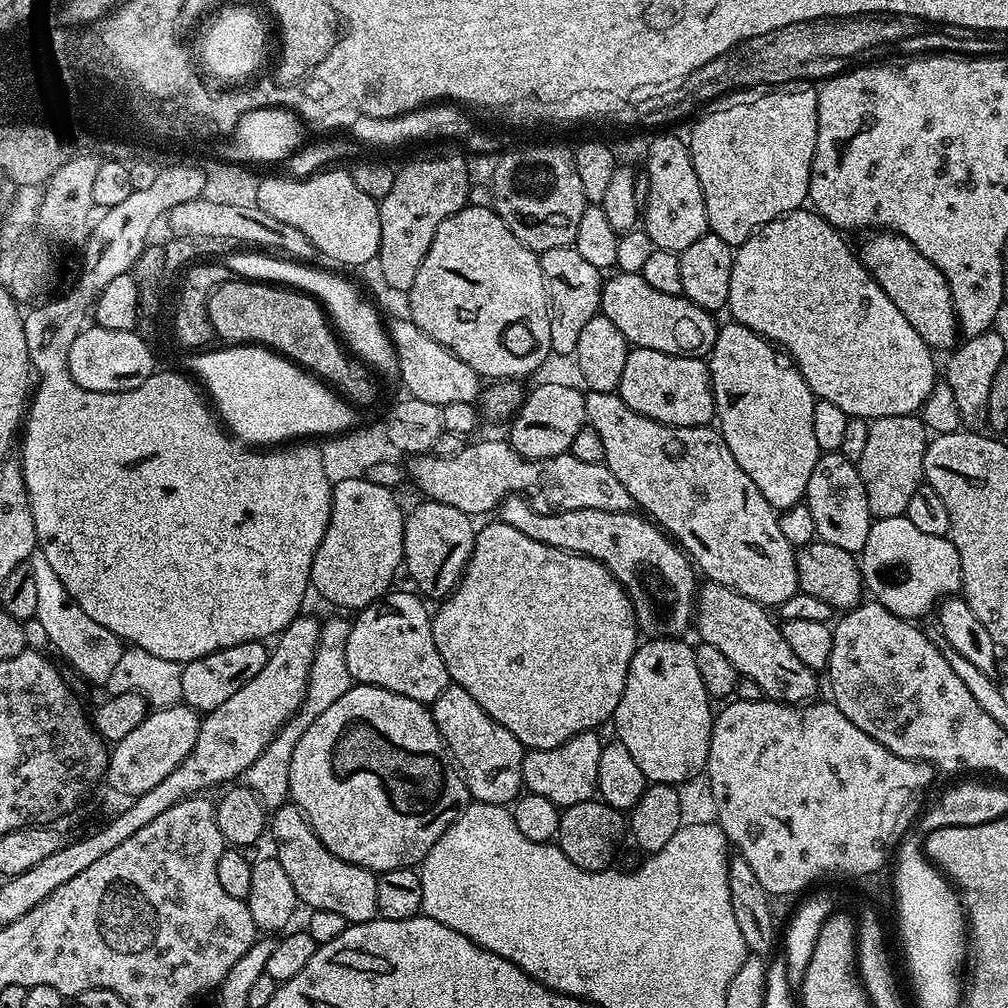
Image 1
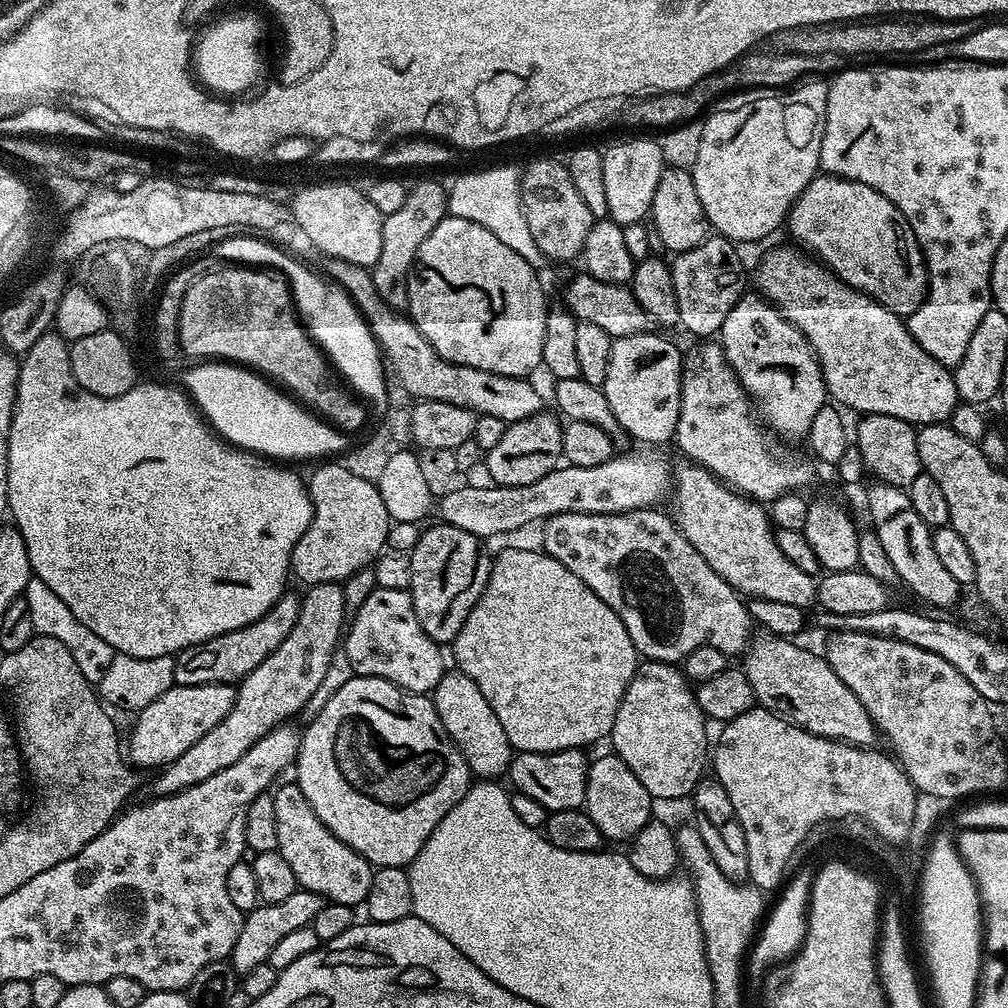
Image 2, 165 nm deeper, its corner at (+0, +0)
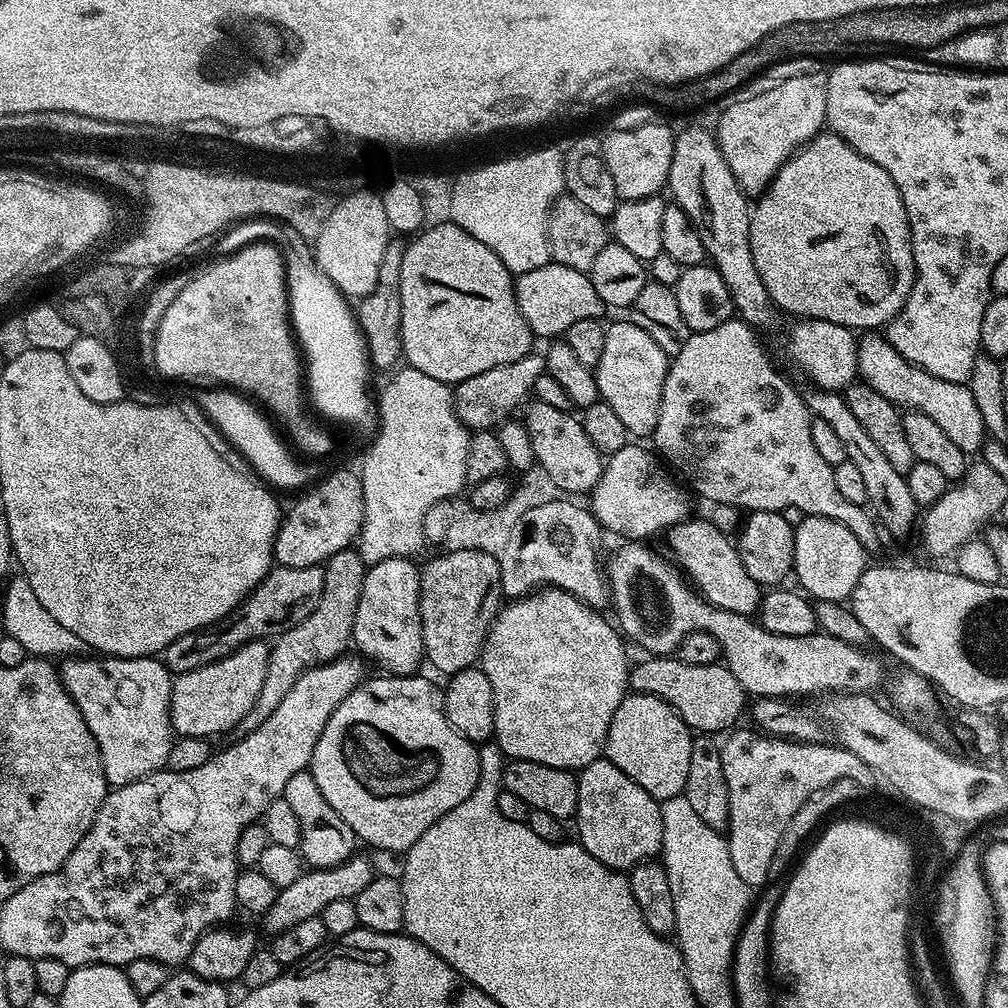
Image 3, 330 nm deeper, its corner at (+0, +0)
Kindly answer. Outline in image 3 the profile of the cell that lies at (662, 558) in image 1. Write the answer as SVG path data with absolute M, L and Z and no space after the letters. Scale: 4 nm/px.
M624 542L620 545L621 548L606 560L610 608L616 611L614 620L619 631L631 643L633 640L638 647L645 648L648 651L645 653L652 656L675 653L678 642L682 642L686 634L694 634L694 630L706 630L714 634L714 638L718 638L723 663L730 670L730 674L734 674L734 678L742 682L745 692L752 698L800 698L796 696L816 696L819 692L872 694L883 682L884 672L880 669L879 658L864 652L868 650L863 647L847 644L819 630L805 636L770 634L770 630L766 630L752 616L734 614L730 610L716 608L710 602L703 600L700 593L682 575L679 567L671 559L663 560L654 549L647 548L647 543Z

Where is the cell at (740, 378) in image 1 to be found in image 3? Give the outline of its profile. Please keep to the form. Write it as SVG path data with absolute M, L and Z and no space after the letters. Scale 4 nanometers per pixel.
M800 318L793 324L796 325L788 332L788 352L793 362L812 379L809 381L815 387L825 388L827 392L843 393L858 376L857 333L851 328L825 320Z

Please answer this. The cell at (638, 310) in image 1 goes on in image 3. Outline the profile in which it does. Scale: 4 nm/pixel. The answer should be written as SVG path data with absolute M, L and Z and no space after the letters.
M549 262L546 266L538 266L538 270L515 277L514 283L518 310L522 318L526 318L526 326L530 326L533 337L560 338L574 322L583 322L585 318L599 320L605 315L606 306L602 298L598 298L598 290L594 290L588 273L570 270L570 266Z

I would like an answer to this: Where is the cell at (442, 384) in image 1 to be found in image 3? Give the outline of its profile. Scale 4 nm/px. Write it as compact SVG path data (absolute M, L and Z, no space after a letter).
M541 400L529 403L527 408L528 413L523 413L522 419L528 427L530 442L534 445L537 465L547 471L551 481L565 494L591 493L592 488L600 480L606 460L596 449L594 442L590 442L583 423L577 417L575 420L571 411L563 412L554 406L546 406L546 402Z

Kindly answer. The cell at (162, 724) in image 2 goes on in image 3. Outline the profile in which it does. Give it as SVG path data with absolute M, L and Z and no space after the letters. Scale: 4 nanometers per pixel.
M252 640L246 646L226 654L226 658L218 658L218 662L210 662L206 666L198 666L198 670L179 673L173 679L172 693L168 703L168 719L172 725L173 733L181 736L202 736L205 738L216 738L219 732L232 732L246 714L258 702L262 694L262 684L266 682L266 666L268 665L268 654L270 648L265 641Z

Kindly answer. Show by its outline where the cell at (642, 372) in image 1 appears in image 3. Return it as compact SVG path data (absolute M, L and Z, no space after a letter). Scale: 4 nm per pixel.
M620 318L606 327L606 343L602 358L598 358L596 381L600 391L600 400L618 414L622 426L633 436L651 437L654 426L658 426L658 410L662 402L662 386L670 358L639 326L634 326L626 318Z

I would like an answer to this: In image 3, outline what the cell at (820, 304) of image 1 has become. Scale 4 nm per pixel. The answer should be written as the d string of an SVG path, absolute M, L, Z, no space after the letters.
M880 334L861 335L856 346L856 353L858 354L858 372L863 383L878 390L878 394L882 394L882 398L886 398L901 410L926 414L926 418L930 418L930 422L934 422L934 426L941 428L942 434L946 434L946 438L950 438L950 442L954 442L954 446L958 446L958 450L962 450L966 454L979 453L980 447L984 445L986 433L982 422L982 413L978 411L978 405L974 403L974 394L970 394L967 383L959 384L958 382L946 382L942 378L934 378L929 372L906 362L890 346L890 342Z

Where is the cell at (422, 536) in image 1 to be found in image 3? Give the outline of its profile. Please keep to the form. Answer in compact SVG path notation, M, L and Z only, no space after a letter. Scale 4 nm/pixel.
M476 549L441 553L420 568L420 621L425 661L451 676L479 661L492 621L502 607L500 561L495 555Z

